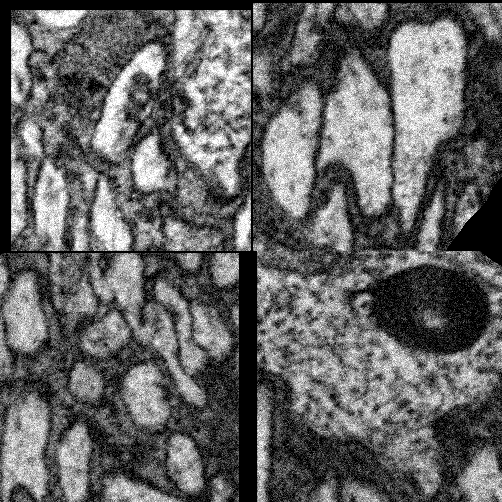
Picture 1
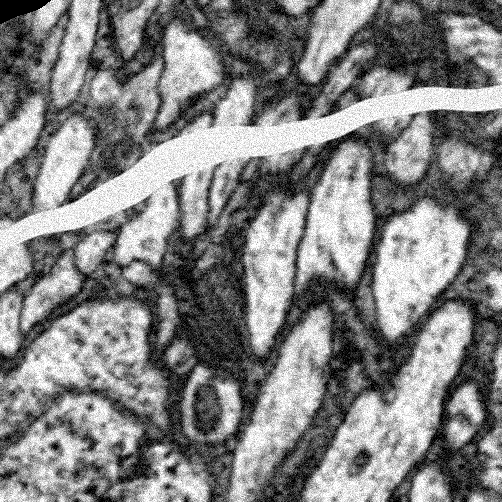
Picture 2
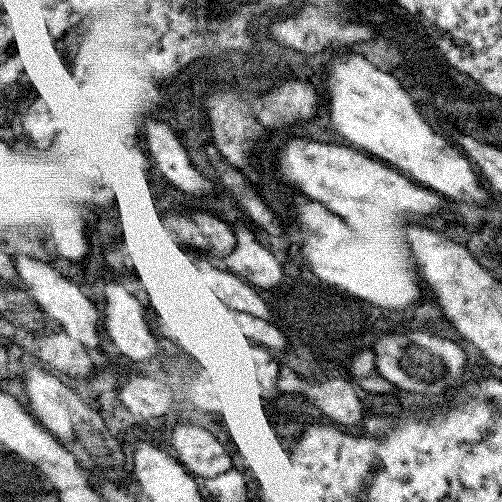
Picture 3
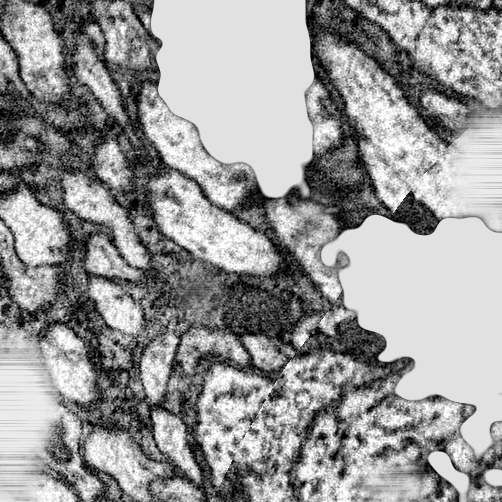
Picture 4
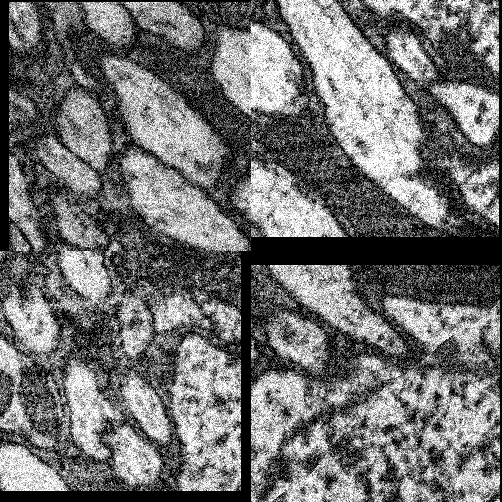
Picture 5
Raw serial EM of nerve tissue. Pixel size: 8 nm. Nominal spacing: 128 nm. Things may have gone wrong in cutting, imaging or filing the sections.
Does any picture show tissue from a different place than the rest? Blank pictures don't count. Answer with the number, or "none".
none

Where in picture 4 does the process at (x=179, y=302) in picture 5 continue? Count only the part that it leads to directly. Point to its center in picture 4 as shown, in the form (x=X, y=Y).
(x=197, y=344)

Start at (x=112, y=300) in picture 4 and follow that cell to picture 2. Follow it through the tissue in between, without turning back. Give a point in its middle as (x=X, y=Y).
(x=143, y=239)

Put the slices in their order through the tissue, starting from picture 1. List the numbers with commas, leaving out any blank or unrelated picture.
1, 3, 2, 4, 5

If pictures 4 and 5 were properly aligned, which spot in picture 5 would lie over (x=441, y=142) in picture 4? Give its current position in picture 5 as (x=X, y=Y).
(x=435, y=125)

